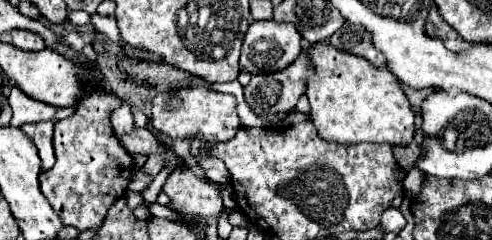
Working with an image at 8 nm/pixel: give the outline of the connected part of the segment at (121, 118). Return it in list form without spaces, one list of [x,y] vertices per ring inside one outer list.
[[[123,103],[119,109],[113,111],[111,115],[111,123],[113,123],[113,129],[119,137],[127,135],[129,129],[135,127],[135,121],[133,121],[133,113],[131,113],[131,105],[129,103]]]

